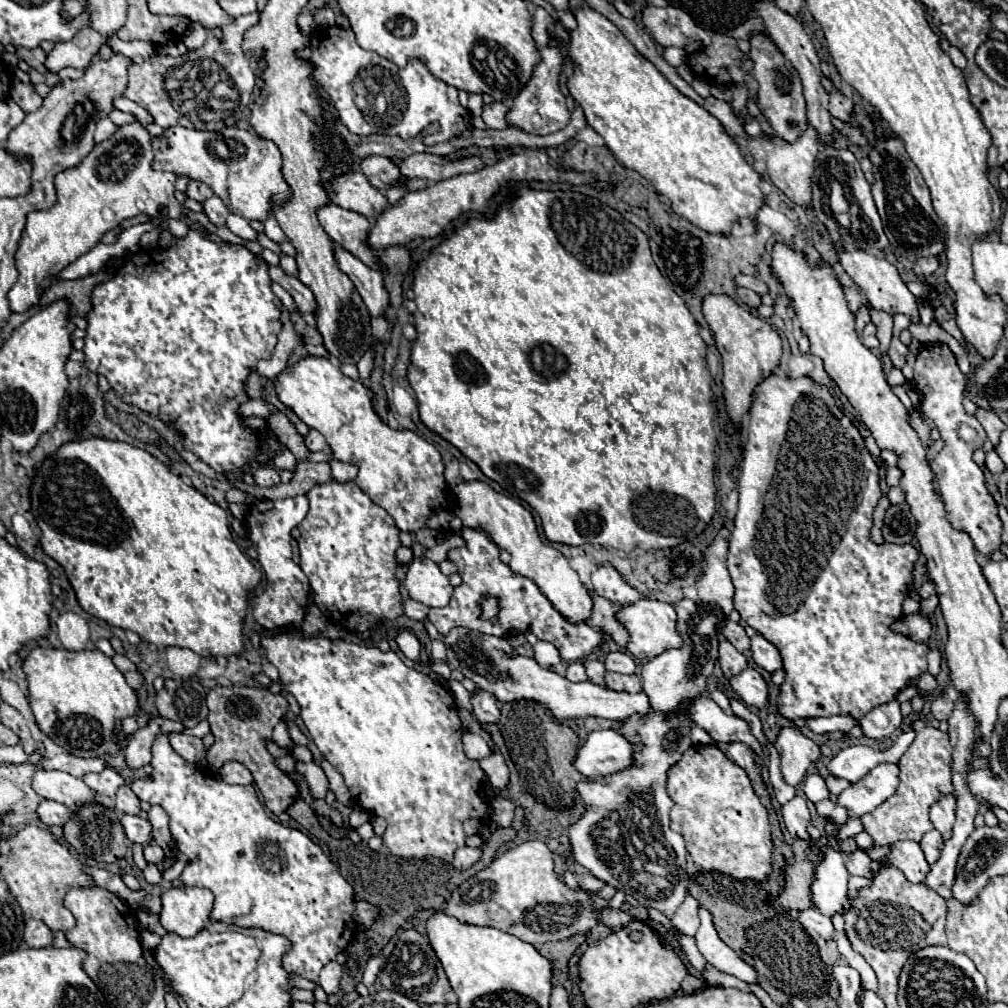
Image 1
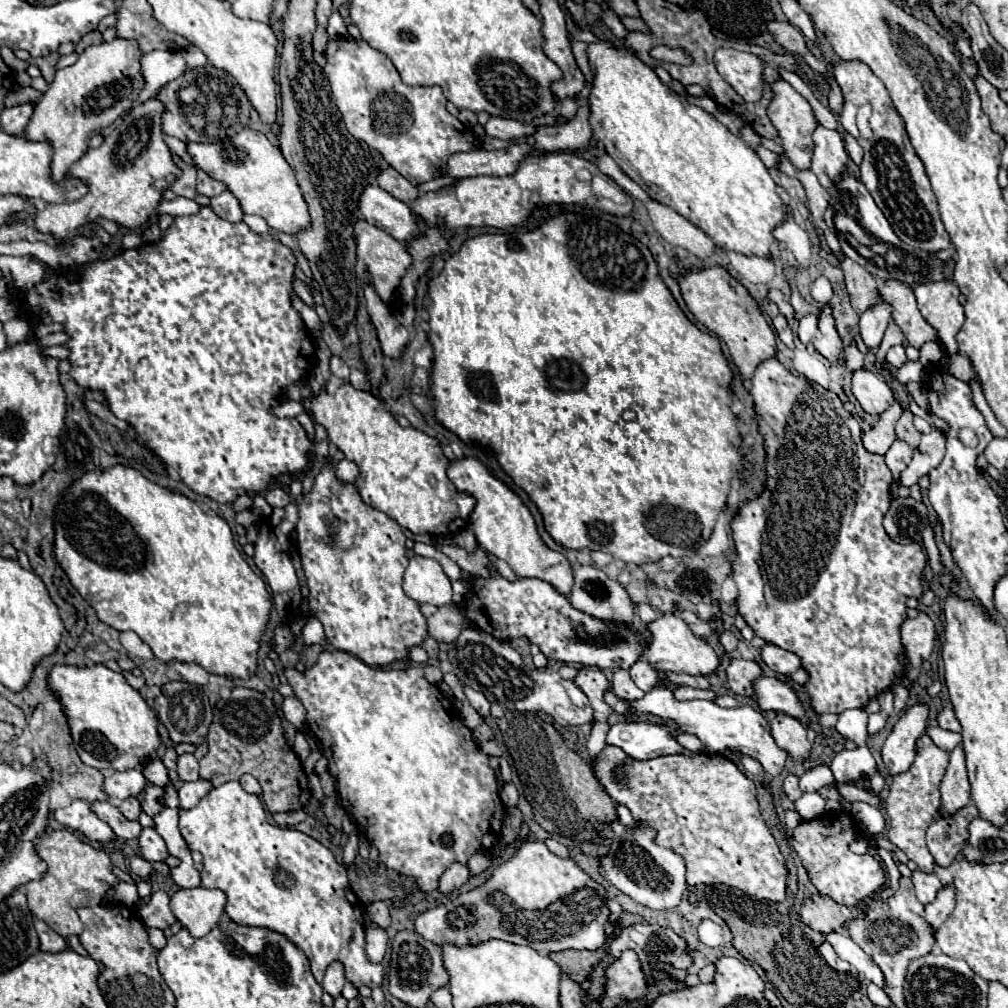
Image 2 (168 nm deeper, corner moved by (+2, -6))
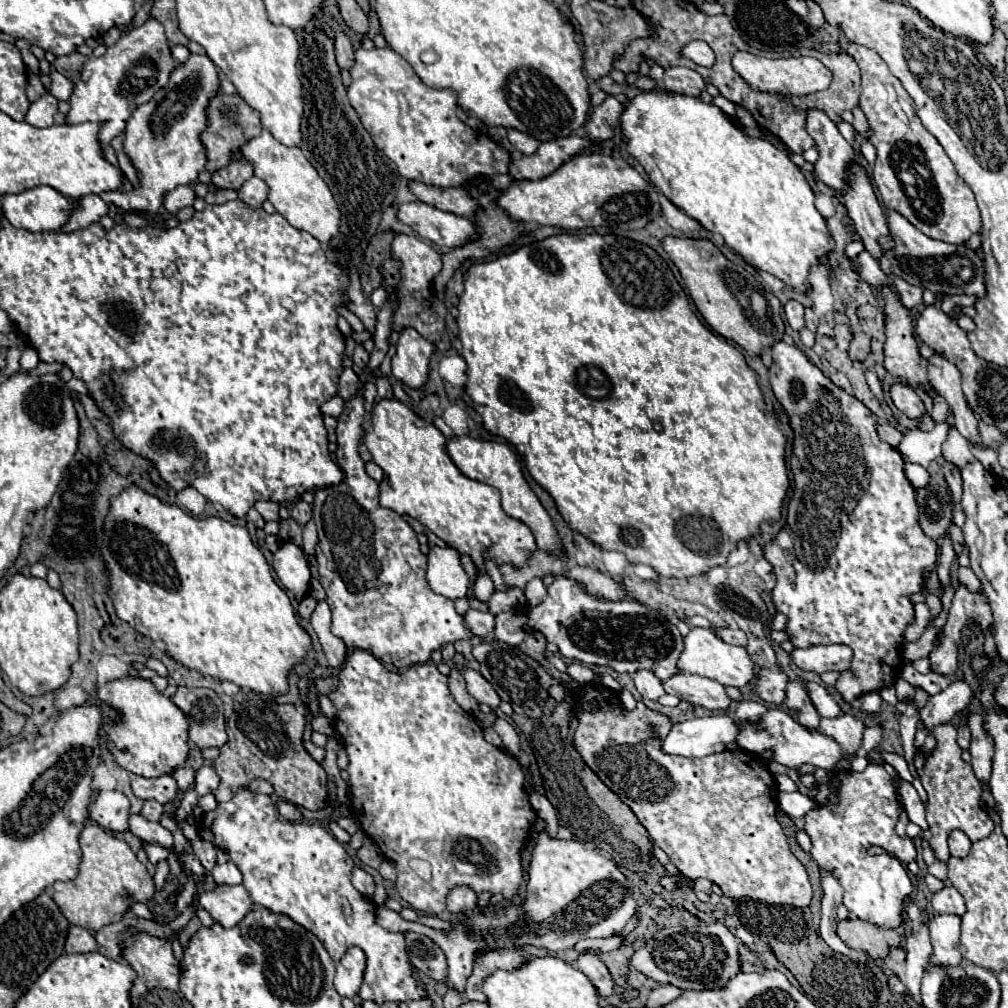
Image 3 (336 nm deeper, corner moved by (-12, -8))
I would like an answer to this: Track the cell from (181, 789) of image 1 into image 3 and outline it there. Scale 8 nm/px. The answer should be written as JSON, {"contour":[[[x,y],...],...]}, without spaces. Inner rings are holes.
{"contour":[[[243,787],[229,801],[217,805],[213,821],[207,825],[205,839],[213,843],[217,849],[227,851],[229,861],[241,871],[243,887],[249,891],[255,905],[265,907],[271,913],[287,915],[291,921],[311,931],[323,943],[323,947],[327,949],[333,961],[339,961],[347,953],[347,947],[363,949],[367,957],[367,969],[361,985],[363,1001],[369,999],[381,1005],[385,1001],[409,1001],[409,999],[425,997],[425,991],[421,989],[419,981],[411,975],[413,971],[407,959],[403,935],[389,933],[377,925],[375,905],[351,885],[351,873],[355,869],[353,859],[347,855],[345,847],[329,831],[317,825],[291,823],[283,819],[277,807],[271,803],[269,795],[261,795],[251,787]]]}

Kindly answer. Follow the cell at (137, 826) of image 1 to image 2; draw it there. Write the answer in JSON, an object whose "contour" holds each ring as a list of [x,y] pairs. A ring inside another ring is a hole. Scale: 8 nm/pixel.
{"contour":[[[143,829],[139,835],[139,849],[147,861],[165,861],[169,857],[165,841],[155,829]]]}

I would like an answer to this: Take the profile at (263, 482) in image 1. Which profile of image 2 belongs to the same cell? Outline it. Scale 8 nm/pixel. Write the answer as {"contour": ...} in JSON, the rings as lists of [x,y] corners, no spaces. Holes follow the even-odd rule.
{"contour":[[[279,487],[269,489],[269,491],[265,493],[265,499],[267,499],[267,503],[269,503],[271,507],[285,507],[285,505],[291,503],[291,497],[289,497],[283,489],[279,489]]]}

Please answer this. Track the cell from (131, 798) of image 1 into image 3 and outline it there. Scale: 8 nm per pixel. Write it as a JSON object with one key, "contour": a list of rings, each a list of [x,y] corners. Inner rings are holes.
{"contour":[[[145,801],[143,809],[141,809],[141,815],[147,817],[149,821],[159,821],[159,817],[163,815],[163,811],[165,811],[165,807],[161,803],[157,803],[157,801]]]}

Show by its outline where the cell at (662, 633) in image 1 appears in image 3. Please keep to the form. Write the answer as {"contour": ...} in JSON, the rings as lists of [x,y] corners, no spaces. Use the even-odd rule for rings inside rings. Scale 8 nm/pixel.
{"contour":[[[693,627],[685,639],[683,639],[683,651],[679,655],[677,661],[679,671],[685,673],[699,673],[703,677],[715,679],[721,685],[733,685],[733,687],[745,687],[753,675],[753,661],[749,659],[747,651],[743,647],[735,647],[735,645],[727,645],[721,637],[717,637],[717,633],[713,629],[705,629],[705,627]]]}

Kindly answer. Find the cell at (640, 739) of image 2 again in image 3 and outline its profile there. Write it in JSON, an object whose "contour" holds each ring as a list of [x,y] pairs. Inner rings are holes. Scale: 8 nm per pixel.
{"contour":[[[713,715],[673,725],[661,743],[661,751],[681,757],[705,757],[721,753],[731,741],[735,741],[733,719],[727,715]]]}

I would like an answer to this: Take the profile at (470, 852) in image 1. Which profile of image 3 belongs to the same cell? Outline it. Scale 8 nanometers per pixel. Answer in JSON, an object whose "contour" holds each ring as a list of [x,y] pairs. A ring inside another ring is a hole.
{"contour":[[[457,885],[447,895],[447,911],[451,913],[463,913],[469,909],[475,909],[477,905],[477,893],[469,885]]]}

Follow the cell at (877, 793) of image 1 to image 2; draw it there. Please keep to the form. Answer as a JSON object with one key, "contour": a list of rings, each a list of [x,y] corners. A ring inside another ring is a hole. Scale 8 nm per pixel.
{"contour":[[[915,703],[905,709],[891,735],[887,737],[881,757],[889,767],[891,775],[899,775],[909,769],[915,759],[915,741],[925,733],[929,717],[927,703]]]}

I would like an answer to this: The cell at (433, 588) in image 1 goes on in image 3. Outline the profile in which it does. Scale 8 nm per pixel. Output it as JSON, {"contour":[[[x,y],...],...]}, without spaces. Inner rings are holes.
{"contour":[[[433,547],[427,559],[425,579],[429,587],[451,601],[463,599],[467,595],[469,577],[459,563],[459,553],[451,547]]]}

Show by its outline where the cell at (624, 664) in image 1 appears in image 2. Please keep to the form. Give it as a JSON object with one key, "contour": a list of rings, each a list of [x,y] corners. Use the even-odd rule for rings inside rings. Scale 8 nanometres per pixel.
{"contour":[[[645,659],[637,661],[629,669],[629,673],[631,673],[631,679],[635,681],[635,685],[639,689],[643,689],[643,691],[651,691],[657,685],[667,685],[667,681],[657,673],[657,669],[649,661],[645,661]]]}

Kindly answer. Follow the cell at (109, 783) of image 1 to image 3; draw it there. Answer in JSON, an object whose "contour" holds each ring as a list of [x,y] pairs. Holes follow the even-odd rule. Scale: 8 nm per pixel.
{"contour":[[[161,775],[155,779],[147,777],[133,777],[131,779],[131,791],[139,799],[155,799],[159,803],[173,803],[177,799],[177,783],[171,775]]]}

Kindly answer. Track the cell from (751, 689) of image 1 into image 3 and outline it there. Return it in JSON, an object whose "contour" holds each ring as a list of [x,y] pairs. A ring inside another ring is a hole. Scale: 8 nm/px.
{"contour":[[[809,681],[809,683],[805,683],[805,691],[807,691],[811,703],[815,705],[815,709],[817,709],[817,713],[819,713],[821,717],[833,719],[833,717],[839,717],[839,715],[841,715],[841,709],[839,709],[837,701],[825,691],[823,685]]]}

